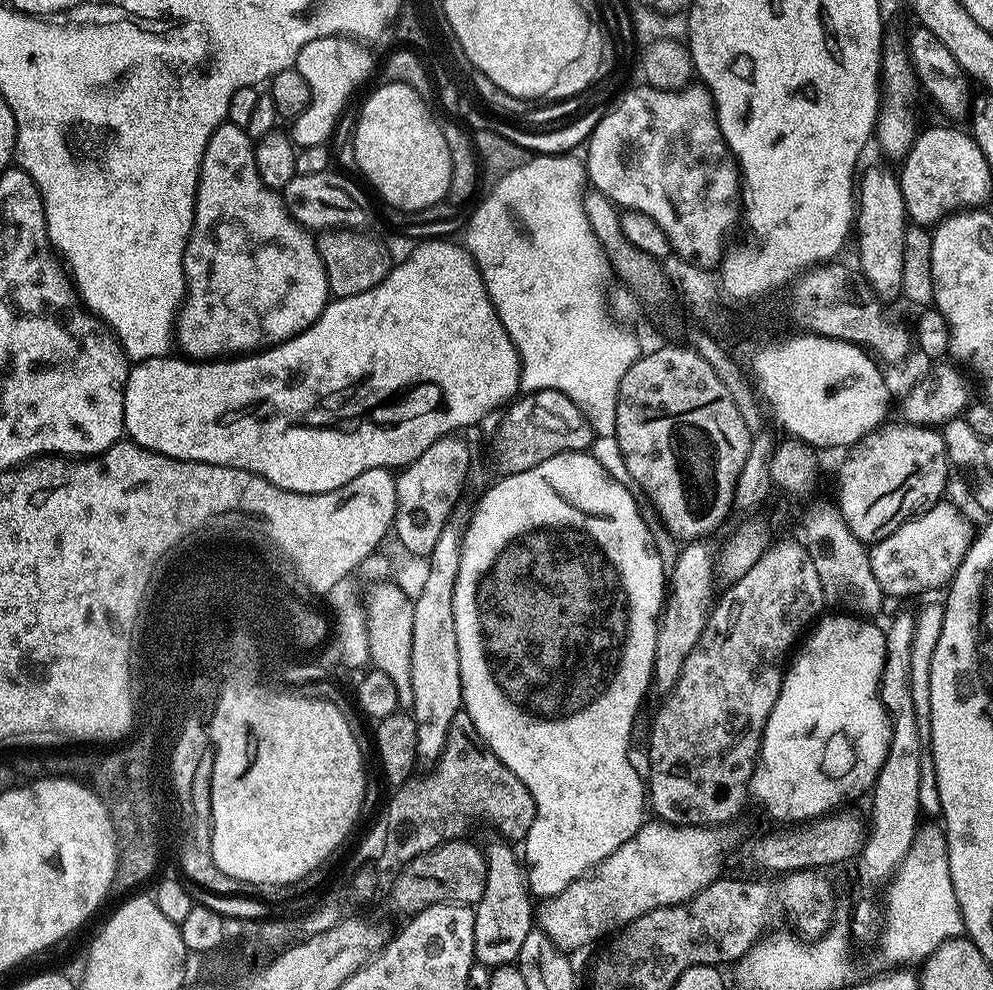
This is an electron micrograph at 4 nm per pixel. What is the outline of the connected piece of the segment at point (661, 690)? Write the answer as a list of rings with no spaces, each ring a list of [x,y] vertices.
[[[688,542],[683,545],[684,549],[676,556],[676,565],[670,568],[670,587],[666,592],[666,603],[660,613],[660,624],[656,628],[656,649],[654,650],[654,666],[652,667],[652,682],[650,685],[653,693],[657,692],[660,698],[667,697],[675,688],[684,663],[690,654],[698,646],[704,628],[708,624],[710,609],[714,604],[712,596],[712,564],[714,568],[714,556],[712,560],[712,548],[708,542]]]

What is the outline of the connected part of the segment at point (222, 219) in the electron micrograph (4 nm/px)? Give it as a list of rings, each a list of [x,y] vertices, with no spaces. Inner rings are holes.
[[[227,122],[218,126],[214,134],[210,134],[210,142],[206,142],[206,154],[202,154],[200,177],[196,187],[196,213],[192,236],[184,251],[184,279],[186,281],[186,297],[180,307],[180,314],[174,329],[178,346],[184,350],[183,355],[195,358],[201,362],[209,358],[226,358],[231,354],[251,354],[257,350],[281,344],[294,338],[299,332],[304,332],[317,318],[324,313],[324,308],[330,303],[328,279],[322,266],[322,258],[316,249],[316,241],[309,229],[302,227],[288,213],[288,205],[284,203],[279,191],[265,187],[256,165],[256,144],[248,137],[247,131]]]

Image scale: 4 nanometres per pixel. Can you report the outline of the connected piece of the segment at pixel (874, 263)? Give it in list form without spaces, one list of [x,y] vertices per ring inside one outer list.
[[[872,164],[858,176],[858,207],[854,221],[856,252],[860,255],[863,279],[877,293],[900,292],[902,282],[902,242],[906,242],[908,211],[902,198],[900,178],[884,164]]]

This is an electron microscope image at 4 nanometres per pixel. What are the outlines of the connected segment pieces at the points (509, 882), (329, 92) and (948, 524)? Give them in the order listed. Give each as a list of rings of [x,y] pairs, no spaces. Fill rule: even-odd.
[[[511,843],[483,845],[484,861],[488,867],[486,890],[474,906],[474,946],[475,959],[487,964],[489,969],[519,961],[522,942],[526,934],[534,930],[534,897],[528,886],[525,865]]]
[[[327,36],[302,46],[294,67],[306,78],[312,97],[308,108],[290,124],[290,139],[297,149],[329,143],[328,139],[340,120],[339,112],[347,106],[356,87],[372,72],[372,56],[364,48],[367,47],[363,43],[347,36]]]
[[[946,502],[925,508],[886,538],[868,548],[870,569],[885,597],[910,596],[916,590],[943,589],[958,570],[974,539],[974,527],[958,509]]]

